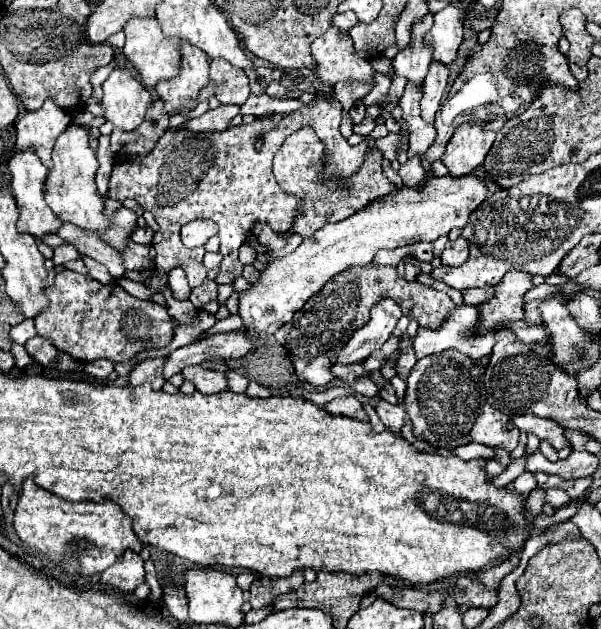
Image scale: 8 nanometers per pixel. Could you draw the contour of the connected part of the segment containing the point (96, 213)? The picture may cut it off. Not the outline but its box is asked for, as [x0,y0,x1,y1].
[46,123,138,251]

